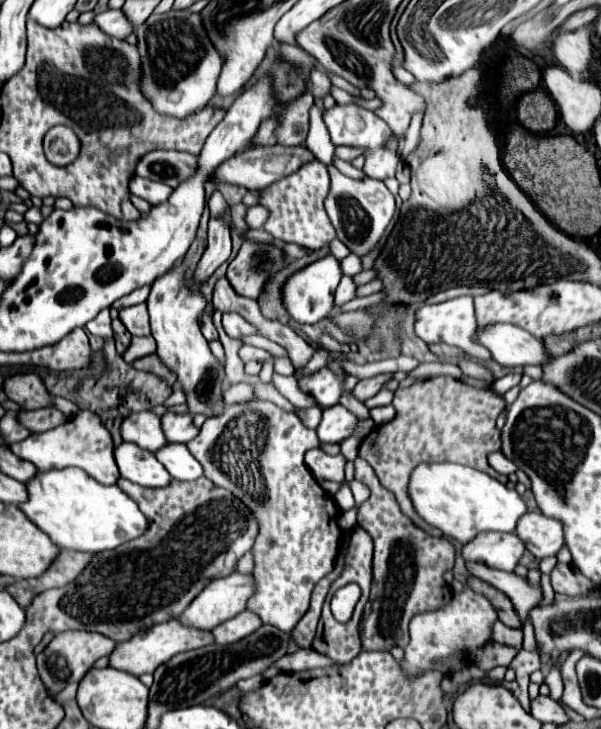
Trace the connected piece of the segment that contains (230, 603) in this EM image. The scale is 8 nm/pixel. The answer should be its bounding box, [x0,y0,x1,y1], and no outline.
[178,571,252,631]

